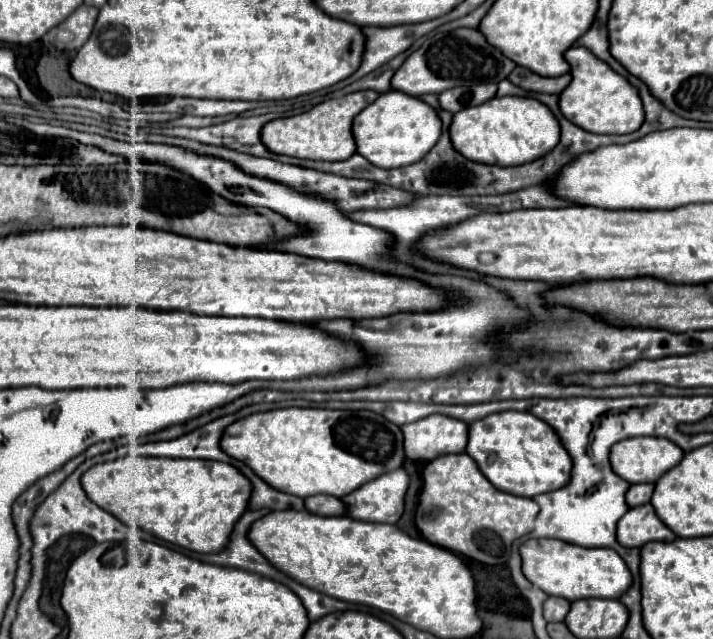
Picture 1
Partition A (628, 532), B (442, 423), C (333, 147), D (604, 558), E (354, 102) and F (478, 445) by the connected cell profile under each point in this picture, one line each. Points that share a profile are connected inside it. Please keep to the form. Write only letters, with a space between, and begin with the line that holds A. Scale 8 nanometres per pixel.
A
B
C E
D
F

